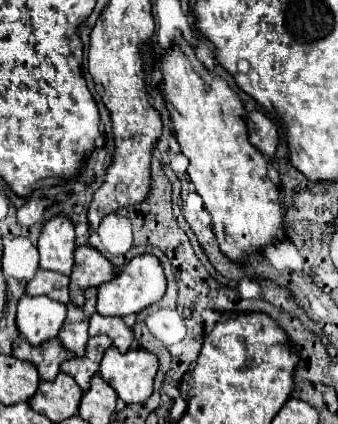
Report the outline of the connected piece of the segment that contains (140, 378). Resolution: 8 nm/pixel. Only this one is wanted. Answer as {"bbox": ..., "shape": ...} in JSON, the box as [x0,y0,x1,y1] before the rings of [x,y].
{"bbox":[100,346,158,404],"shape":[[[114,346],[106,350],[100,362],[100,376],[126,404],[146,402],[152,394],[158,358],[142,348],[120,354]]]}

